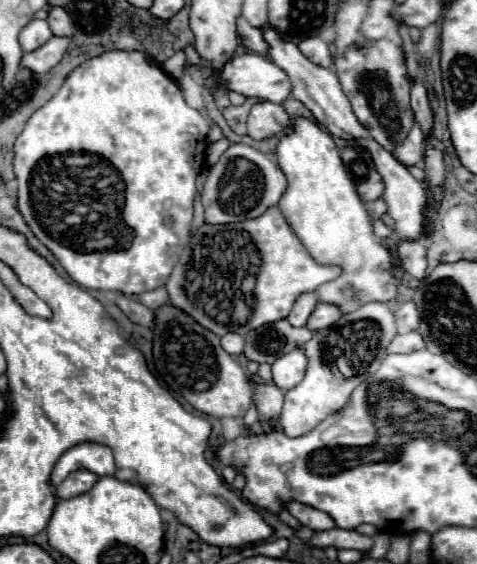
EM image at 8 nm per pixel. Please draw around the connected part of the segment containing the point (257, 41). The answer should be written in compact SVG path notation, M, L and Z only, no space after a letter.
M239 17L237 19L237 31L239 31L245 47L249 47L249 49L253 49L253 51L257 51L257 53L261 53L261 55L267 57L267 43L265 43L265 39L261 35L261 29L251 27L245 21L245 17Z

